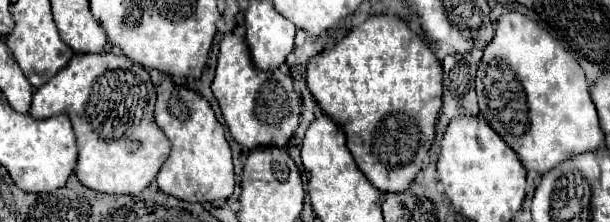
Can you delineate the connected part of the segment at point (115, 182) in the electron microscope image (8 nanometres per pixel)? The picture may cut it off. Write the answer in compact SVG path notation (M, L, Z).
M109 52L91 56L75 54L69 60L69 64L57 72L55 78L51 78L47 84L35 90L29 114L39 120L57 114L69 116L79 148L75 176L85 188L101 194L137 196L155 180L169 152L169 140L163 136L161 128L153 120L153 104L155 104L155 86L151 84L149 72L143 66L131 62L125 56Z

